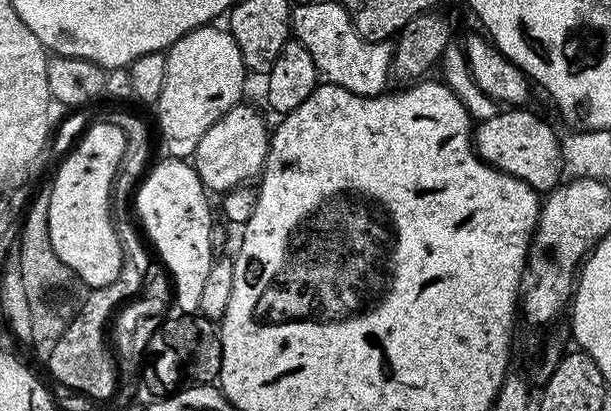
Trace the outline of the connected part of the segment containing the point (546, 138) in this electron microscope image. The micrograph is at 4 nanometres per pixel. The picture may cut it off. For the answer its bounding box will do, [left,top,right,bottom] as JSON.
[473,107,564,194]

